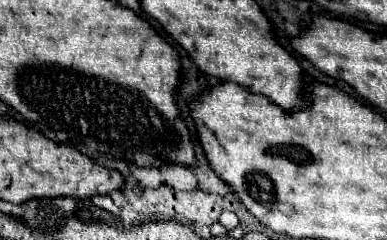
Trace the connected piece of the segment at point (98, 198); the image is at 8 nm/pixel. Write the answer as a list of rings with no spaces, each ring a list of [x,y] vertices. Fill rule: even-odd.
[[[95,195],[91,198],[91,202],[94,203],[96,207],[112,213],[112,215],[118,215],[118,207],[112,203],[112,199],[110,199],[108,195]]]

